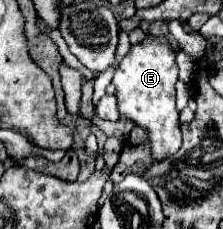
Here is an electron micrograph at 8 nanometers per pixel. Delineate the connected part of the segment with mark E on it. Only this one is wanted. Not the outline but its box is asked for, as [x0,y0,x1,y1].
[112,37,182,161]

